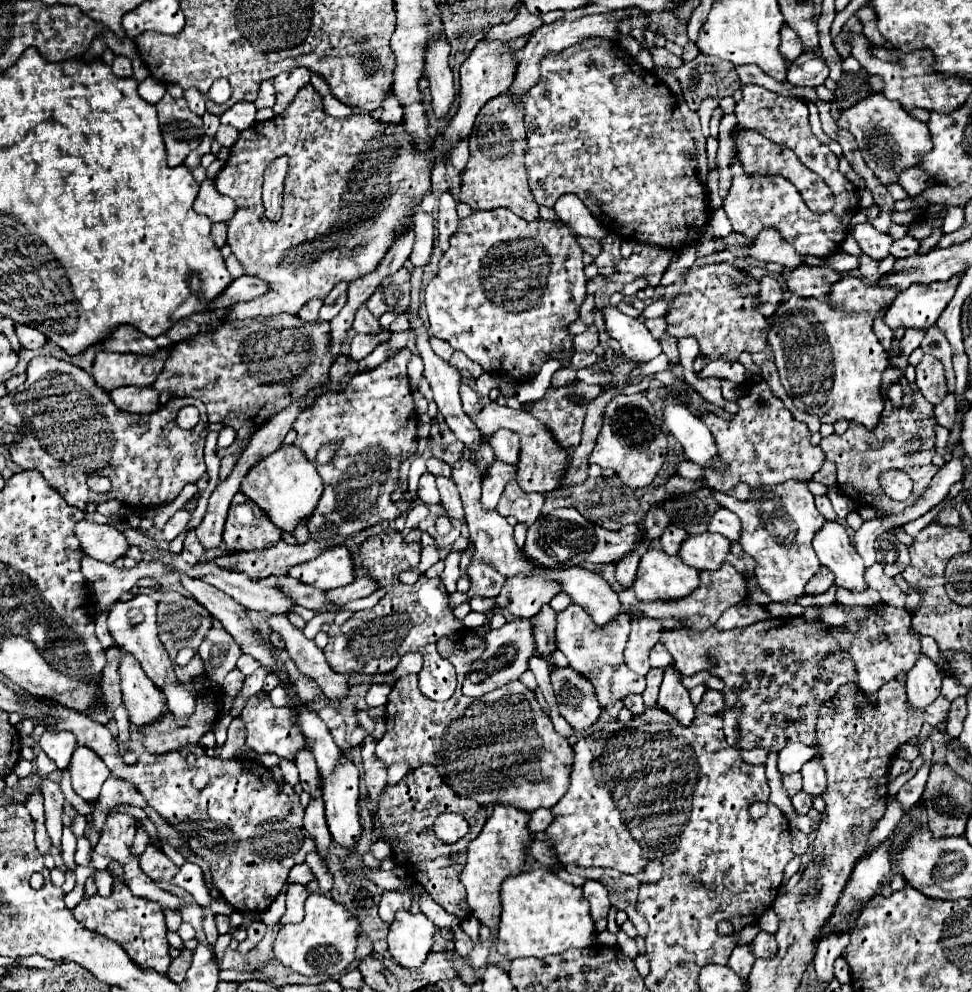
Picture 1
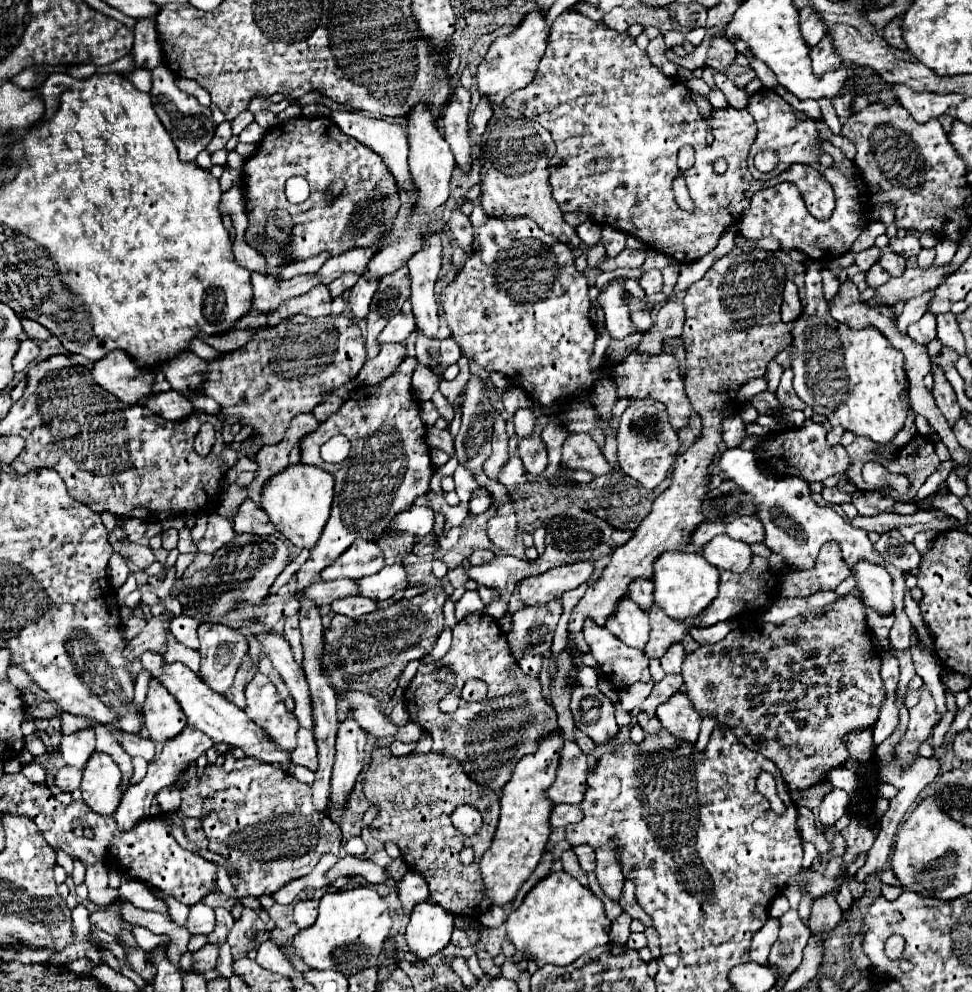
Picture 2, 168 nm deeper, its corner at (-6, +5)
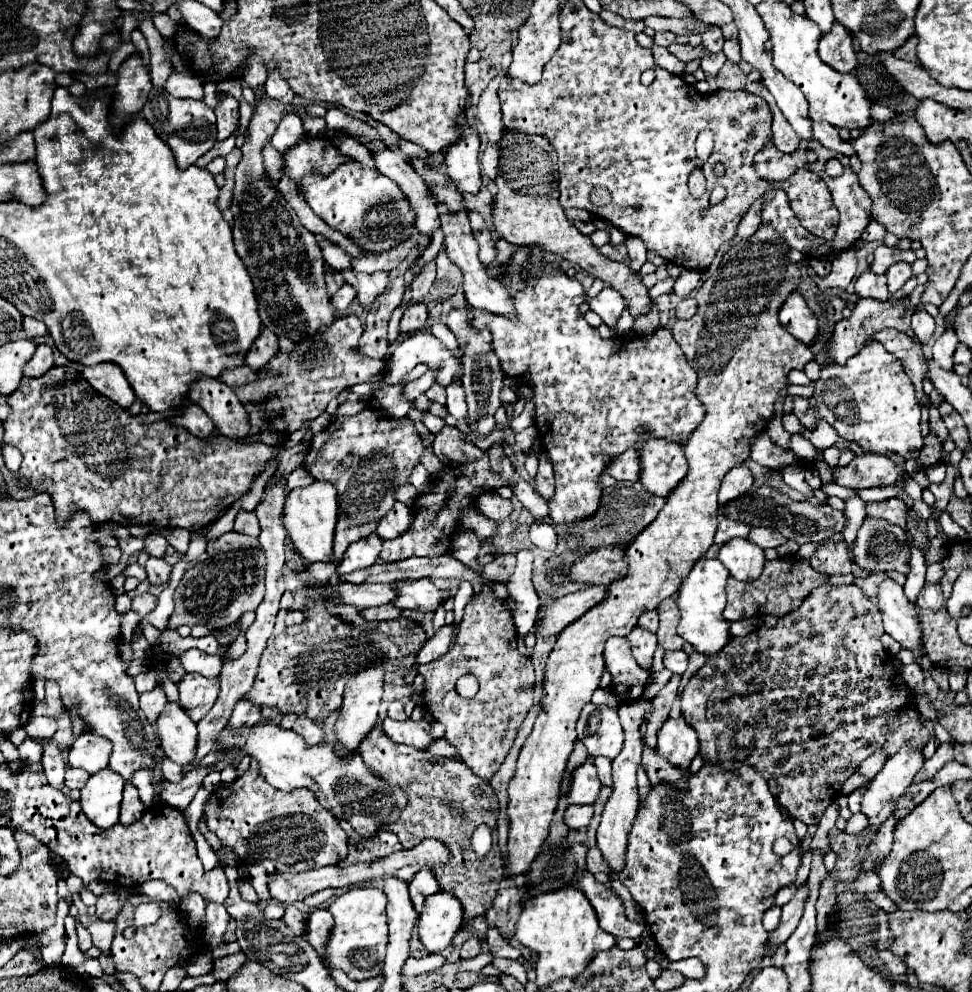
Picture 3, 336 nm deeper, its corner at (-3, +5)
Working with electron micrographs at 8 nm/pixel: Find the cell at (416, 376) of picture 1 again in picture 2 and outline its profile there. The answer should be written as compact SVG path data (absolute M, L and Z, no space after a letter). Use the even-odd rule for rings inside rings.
M417 365L417 369L413 371L415 397L419 397L419 401L427 401L437 391L437 387L439 387L439 379L431 373L431 369L427 365Z

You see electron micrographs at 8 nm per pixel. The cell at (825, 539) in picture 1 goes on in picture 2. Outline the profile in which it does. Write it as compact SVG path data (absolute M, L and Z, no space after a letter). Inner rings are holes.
M859 559L851 567L853 577L857 579L857 589L861 591L863 603L873 607L877 613L893 611L893 581L885 567L873 565L865 559Z

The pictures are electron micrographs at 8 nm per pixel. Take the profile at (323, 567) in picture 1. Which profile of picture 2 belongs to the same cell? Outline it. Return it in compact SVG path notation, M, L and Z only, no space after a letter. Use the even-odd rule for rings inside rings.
M367 539L355 541L343 555L341 555L341 565L329 565L319 573L321 579L361 579L367 575L373 575L383 569L383 551Z

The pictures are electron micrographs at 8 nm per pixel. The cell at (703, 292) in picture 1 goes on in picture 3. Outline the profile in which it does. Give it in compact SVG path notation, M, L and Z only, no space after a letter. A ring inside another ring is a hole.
M760 225L758 231L732 245L722 255L722 267L704 281L704 285L696 291L698 301L698 313L688 321L676 321L672 327L676 343L682 347L686 359L690 361L692 369L700 375L700 383L696 387L698 399L706 407L704 421L694 429L690 435L684 451L688 459L688 475L684 481L668 495L666 505L660 509L656 521L648 525L626 549L626 561L628 561L628 575L620 581L614 581L608 589L608 597L592 607L588 613L584 613L578 621L568 625L556 639L554 651L550 653L546 661L546 673L544 673L544 691L542 691L542 711L536 717L534 729L528 735L520 757L516 765L516 775L510 781L508 795L508 817L510 817L510 839L508 839L508 863L506 869L512 873L512 877L526 873L530 869L530 863L534 861L536 853L540 851L542 843L548 837L548 825L552 821L552 815L558 805L560 795L560 783L564 777L564 769L568 763L568 757L576 743L576 731L574 725L578 721L578 715L582 707L590 701L592 693L600 687L602 673L606 669L604 665L604 643L608 637L626 637L638 623L640 613L652 611L664 601L666 597L672 597L680 581L688 575L688 569L710 549L718 525L718 489L724 479L724 475L738 463L746 461L750 455L750 441L758 433L762 433L768 423L776 417L774 403L780 395L788 395L788 373L792 369L802 371L806 363L814 361L814 353L810 347L800 343L796 337L792 337L778 321L780 305L784 305L788 293L794 293L800 285L800 269L798 265L788 257L788 245L786 241L772 229L770 225Z

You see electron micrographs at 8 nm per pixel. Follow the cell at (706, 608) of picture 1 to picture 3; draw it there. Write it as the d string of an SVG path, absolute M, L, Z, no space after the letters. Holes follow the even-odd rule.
M796 557L768 561L762 575L756 581L736 581L732 577L728 579L728 585L726 585L728 605L724 609L724 619L742 621L742 619L752 619L756 615L762 615L762 613L784 617L792 609L798 609L812 589L824 583L828 583L828 577L824 577L822 573L816 573L808 561L802 561Z

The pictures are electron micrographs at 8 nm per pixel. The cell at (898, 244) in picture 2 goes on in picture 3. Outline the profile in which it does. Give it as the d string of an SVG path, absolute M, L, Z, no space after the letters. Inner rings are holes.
M882 245L874 253L874 265L870 269L876 275L882 275L882 273L886 273L890 269L890 265L900 263L900 261L912 265L916 261L916 253L914 251L902 251L902 249L890 249L890 247Z

